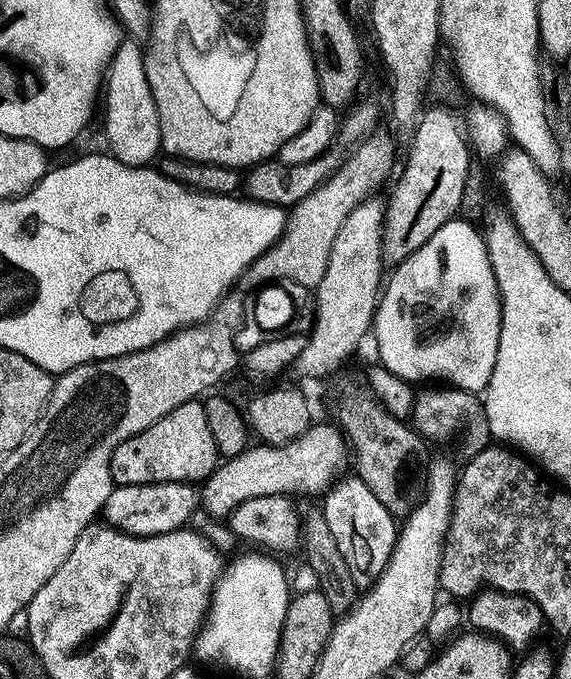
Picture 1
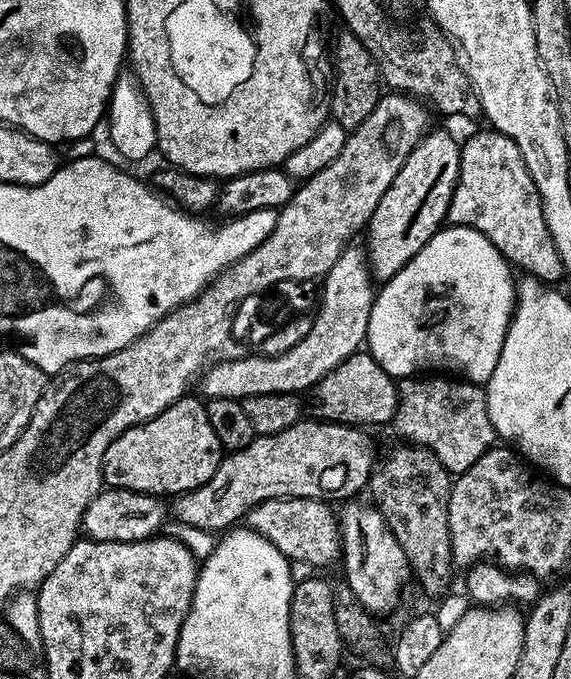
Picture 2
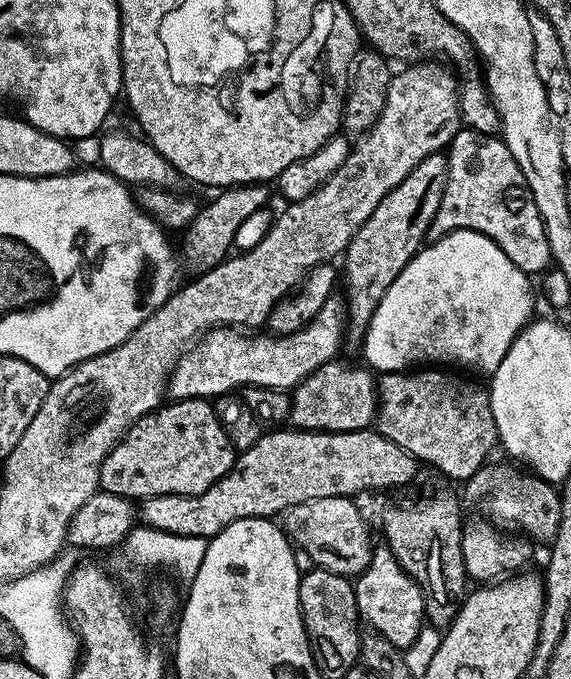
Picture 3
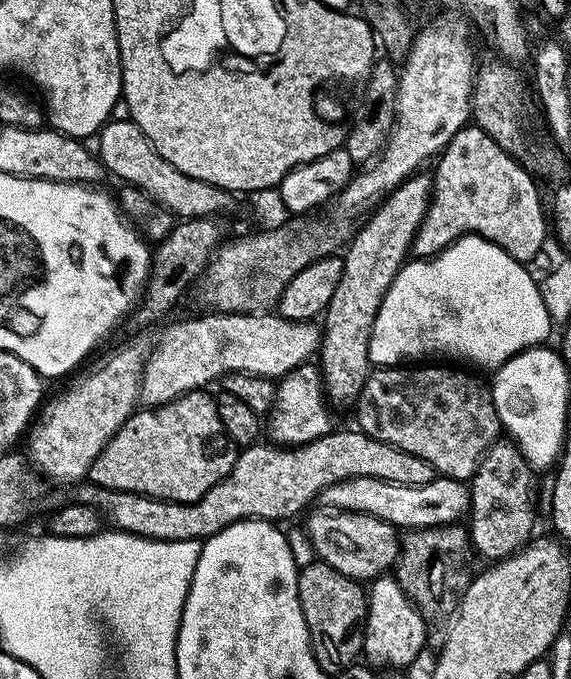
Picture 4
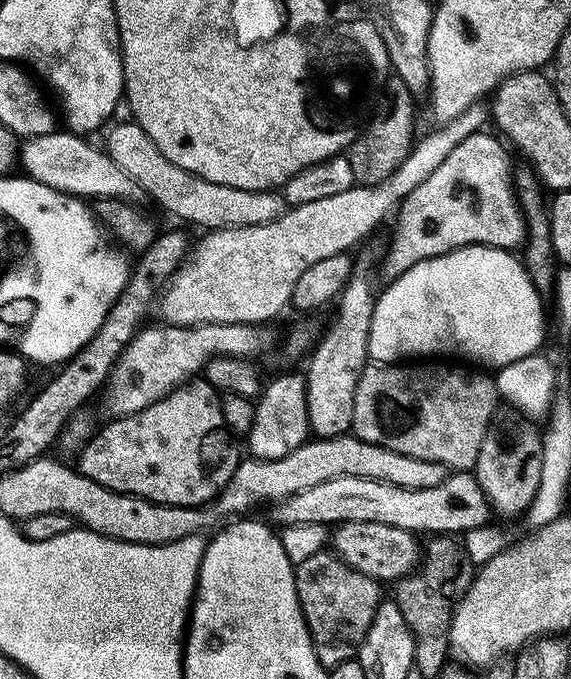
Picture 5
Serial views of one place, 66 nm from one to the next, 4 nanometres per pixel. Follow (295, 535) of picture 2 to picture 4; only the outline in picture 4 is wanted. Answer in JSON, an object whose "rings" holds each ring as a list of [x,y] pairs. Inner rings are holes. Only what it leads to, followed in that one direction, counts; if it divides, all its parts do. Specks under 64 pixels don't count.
{"rings":[[[319,511],[306,523],[306,531],[319,563],[329,564],[338,570],[338,574],[346,574],[346,578],[357,582],[371,582],[395,565],[401,537],[391,524],[365,512]]]}

